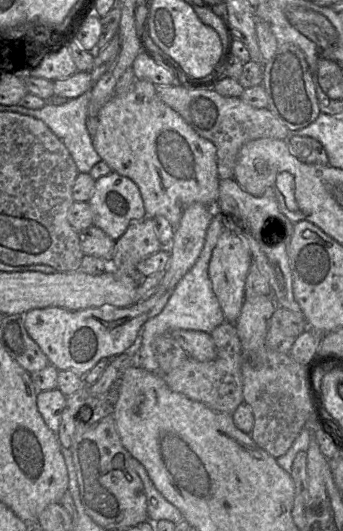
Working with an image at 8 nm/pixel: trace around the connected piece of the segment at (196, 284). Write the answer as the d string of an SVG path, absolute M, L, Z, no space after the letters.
M215 210L206 231L204 245L194 265L177 283L160 313L147 320L141 328L137 352L137 365L140 367L150 372L159 373L159 364L154 353L154 342L158 336L170 334L175 329L197 330L210 333L225 321L218 299L212 290L208 274L212 251L224 229L222 215Z

